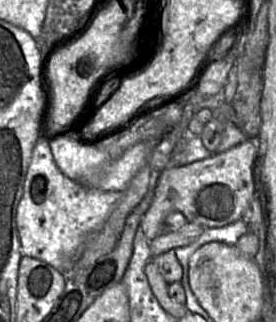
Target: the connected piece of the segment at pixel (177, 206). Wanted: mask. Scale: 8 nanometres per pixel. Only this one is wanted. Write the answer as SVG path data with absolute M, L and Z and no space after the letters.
M247 139L204 160L184 166L168 166L159 176L154 199L140 222L148 241L163 233L164 220L173 210L183 213L188 222L205 228L222 227L241 219L255 196L254 165L257 152L258 140Z

